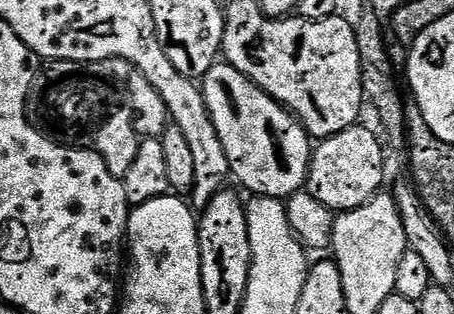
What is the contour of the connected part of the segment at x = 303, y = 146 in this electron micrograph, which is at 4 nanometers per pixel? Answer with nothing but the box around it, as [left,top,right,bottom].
[201,61,313,200]

